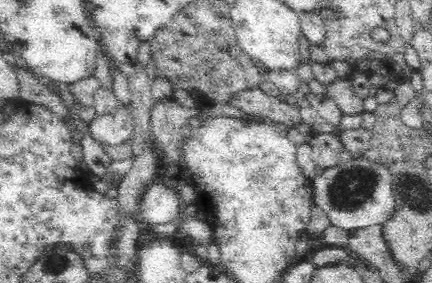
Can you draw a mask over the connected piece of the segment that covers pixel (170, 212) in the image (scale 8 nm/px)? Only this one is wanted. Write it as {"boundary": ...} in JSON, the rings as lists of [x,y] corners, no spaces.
{"boundary":[[[152,183],[141,196],[138,207],[139,214],[148,226],[158,226],[179,220],[183,204],[174,188],[162,183]]]}

